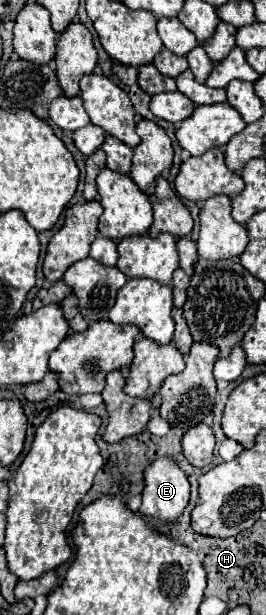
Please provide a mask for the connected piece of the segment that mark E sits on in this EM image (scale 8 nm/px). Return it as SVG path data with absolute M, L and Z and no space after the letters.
M169 458L155 460L145 470L145 490L141 502L141 516L149 522L159 520L173 524L189 504L189 482L185 472Z

